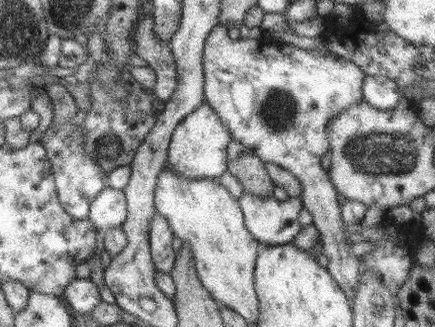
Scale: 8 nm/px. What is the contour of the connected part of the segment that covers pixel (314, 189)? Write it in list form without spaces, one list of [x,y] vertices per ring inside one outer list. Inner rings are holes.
[[[221,24],[217,25],[209,34],[205,44],[205,52],[204,52],[204,72],[206,78],[205,92],[206,92],[206,100],[211,103],[211,106],[219,115],[221,115],[221,119],[229,125],[229,131],[231,131],[231,135],[233,135],[233,140],[239,141],[245,146],[253,149],[257,156],[263,160],[263,162],[273,162],[277,163],[277,165],[281,165],[281,167],[285,167],[285,170],[291,171],[301,182],[303,182],[303,199],[304,199],[304,208],[312,214],[313,216],[313,224],[316,227],[317,231],[319,231],[321,235],[321,241],[323,243],[323,259],[325,261],[325,266],[328,268],[329,273],[333,276],[333,279],[336,280],[337,283],[340,284],[341,289],[347,294],[349,301],[353,306],[353,302],[356,300],[356,296],[358,294],[360,284],[362,278],[362,262],[361,258],[357,258],[355,254],[351,254],[351,250],[349,250],[349,243],[346,242],[345,228],[343,224],[345,224],[343,220],[341,202],[339,202],[339,194],[340,192],[337,190],[335,183],[333,182],[333,178],[331,178],[331,174],[321,166],[321,158],[327,154],[327,152],[331,152],[331,138],[329,138],[329,121],[333,121],[333,118],[337,117],[337,114],[343,113],[345,109],[349,109],[349,107],[363,101],[364,99],[364,86],[365,79],[367,79],[367,73],[361,67],[353,61],[347,60],[346,58],[340,57],[339,55],[335,55],[333,52],[330,54],[321,51],[318,48],[314,50],[303,49],[301,46],[292,46],[286,45],[285,42],[261,42],[261,40],[233,40],[233,38],[229,38],[229,29],[225,26],[221,26]]]

